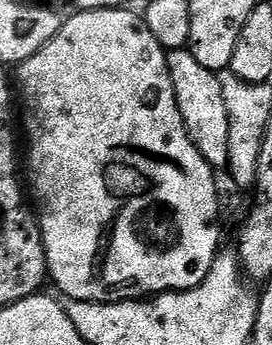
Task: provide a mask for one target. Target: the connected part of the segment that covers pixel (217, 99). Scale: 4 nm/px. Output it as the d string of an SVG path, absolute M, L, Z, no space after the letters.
M188 49L168 51L164 55L168 73L172 77L172 89L180 117L204 161L215 169L225 168L228 164L228 105L224 105L224 93L220 81L212 69L204 69Z

